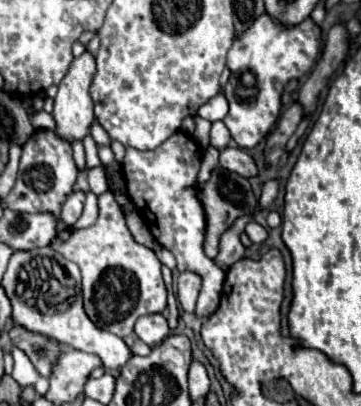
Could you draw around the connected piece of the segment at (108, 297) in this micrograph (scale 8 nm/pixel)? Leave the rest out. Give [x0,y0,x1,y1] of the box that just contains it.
[51,191,167,337]

